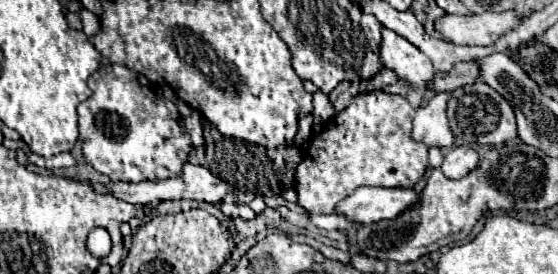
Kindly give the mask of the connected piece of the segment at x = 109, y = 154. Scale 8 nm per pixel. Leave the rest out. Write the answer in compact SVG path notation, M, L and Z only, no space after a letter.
M101 65L87 81L93 95L77 107L79 141L83 143L83 157L95 171L107 175L111 181L163 181L169 177L179 177L183 165L187 163L187 155L193 149L189 133L181 125L182 117L177 110L177 105L167 99L161 87L153 85L141 75L131 71L125 65Z

